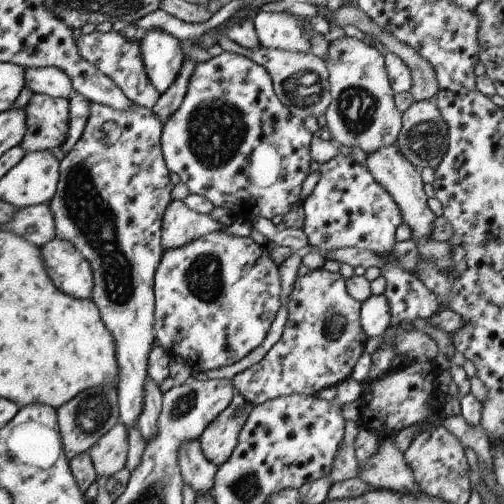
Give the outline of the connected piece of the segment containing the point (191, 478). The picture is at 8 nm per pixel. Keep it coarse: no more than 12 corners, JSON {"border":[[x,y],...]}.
{"border":[[200,441],[179,450],[184,482],[198,495],[212,496],[218,467]]}

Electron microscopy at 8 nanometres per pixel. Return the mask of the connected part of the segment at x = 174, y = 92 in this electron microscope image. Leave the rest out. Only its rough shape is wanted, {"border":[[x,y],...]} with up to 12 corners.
{"border":[[184,61],[151,109],[164,125],[182,104],[196,62]]}

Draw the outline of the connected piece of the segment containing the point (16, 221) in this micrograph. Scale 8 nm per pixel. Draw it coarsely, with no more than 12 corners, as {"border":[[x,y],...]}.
{"border":[[47,203],[17,209],[6,227],[41,247],[56,237]]}

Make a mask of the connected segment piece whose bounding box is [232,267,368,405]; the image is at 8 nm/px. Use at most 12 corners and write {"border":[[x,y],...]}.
{"border":[[324,267],[298,275],[283,334],[232,378],[253,405],[318,396],[368,340]]}

